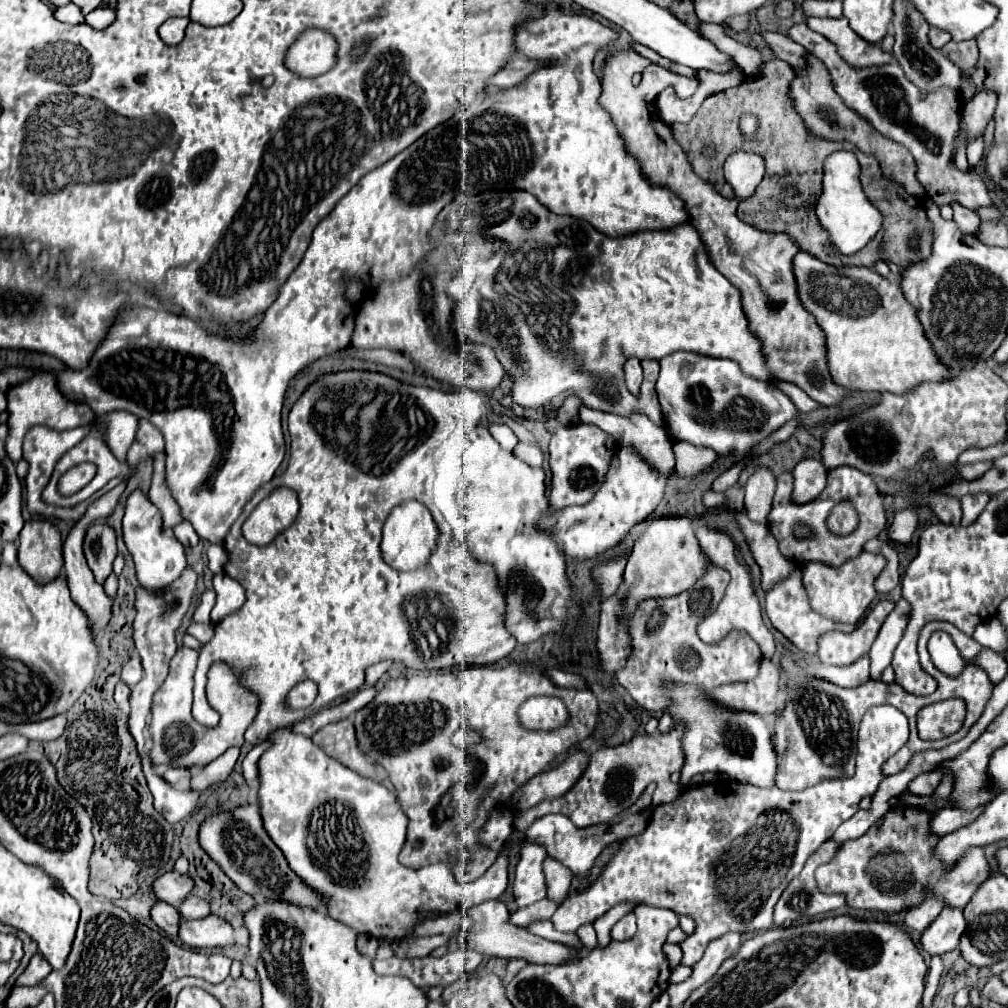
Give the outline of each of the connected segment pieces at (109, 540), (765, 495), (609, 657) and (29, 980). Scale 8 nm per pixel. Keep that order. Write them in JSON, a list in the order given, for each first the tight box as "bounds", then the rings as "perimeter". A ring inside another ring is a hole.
[{"bounds":[84,525,116,585],"perimeter":[[[90,525],[84,537],[84,555],[96,581],[104,585],[116,559],[116,535],[108,525]]]},{"bounds":[744,467,776,523],"perimeter":[[[758,467],[746,483],[746,497],[744,497],[752,521],[766,523],[768,513],[772,509],[774,491],[776,491],[776,477],[768,467]]]},{"bounds":[598,515,710,671],"perimeter":[[[662,515],[648,519],[644,535],[634,543],[630,553],[624,583],[618,589],[618,595],[610,597],[602,603],[600,627],[598,627],[598,653],[604,671],[618,671],[622,663],[626,663],[626,655],[630,655],[630,637],[626,635],[626,627],[622,625],[622,617],[630,615],[642,599],[648,597],[670,597],[692,587],[708,569],[710,559],[700,549],[698,539],[692,529],[690,515]]]},{"bounds":[14,953,52,987],"perimeter":[[[36,953],[36,955],[30,959],[28,967],[24,969],[24,973],[16,979],[14,985],[16,985],[16,987],[22,987],[22,985],[34,985],[34,983],[40,983],[50,971],[52,971],[50,963],[46,963],[46,959],[44,959],[40,953]]]}]

